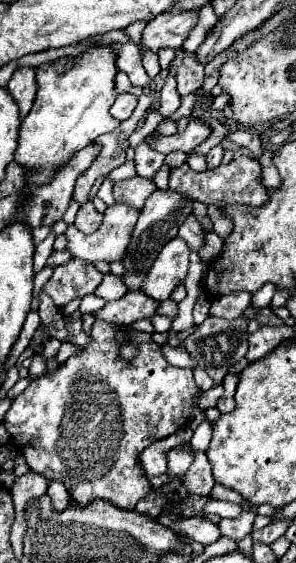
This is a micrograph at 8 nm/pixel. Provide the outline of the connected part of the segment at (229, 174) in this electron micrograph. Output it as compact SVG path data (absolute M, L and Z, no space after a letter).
M245 155L235 157L229 165L219 165L217 169L203 171L203 173L197 173L187 163L183 163L181 167L171 169L169 189L185 193L195 201L201 201L205 205L215 205L215 207L227 207L235 203L247 207L263 207L265 203L269 203L267 199L269 195L261 185L261 165L253 157L245 157Z

